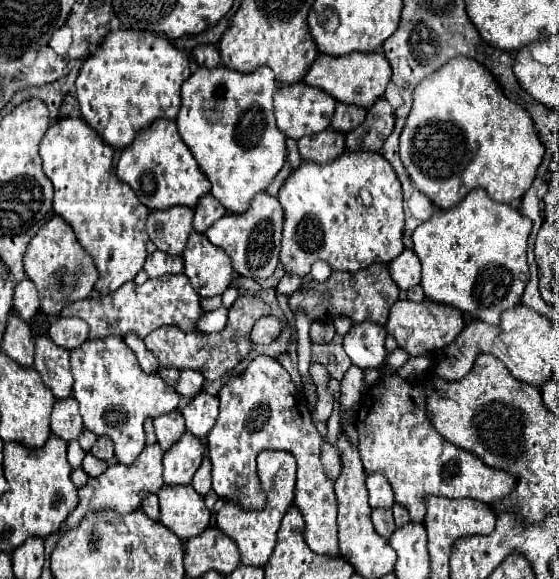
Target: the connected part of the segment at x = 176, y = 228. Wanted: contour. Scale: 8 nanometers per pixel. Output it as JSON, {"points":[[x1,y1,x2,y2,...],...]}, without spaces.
{"points":[[171,207,167,211,151,211,147,217,147,233,159,251,181,255,187,237,193,231,193,209]]}

